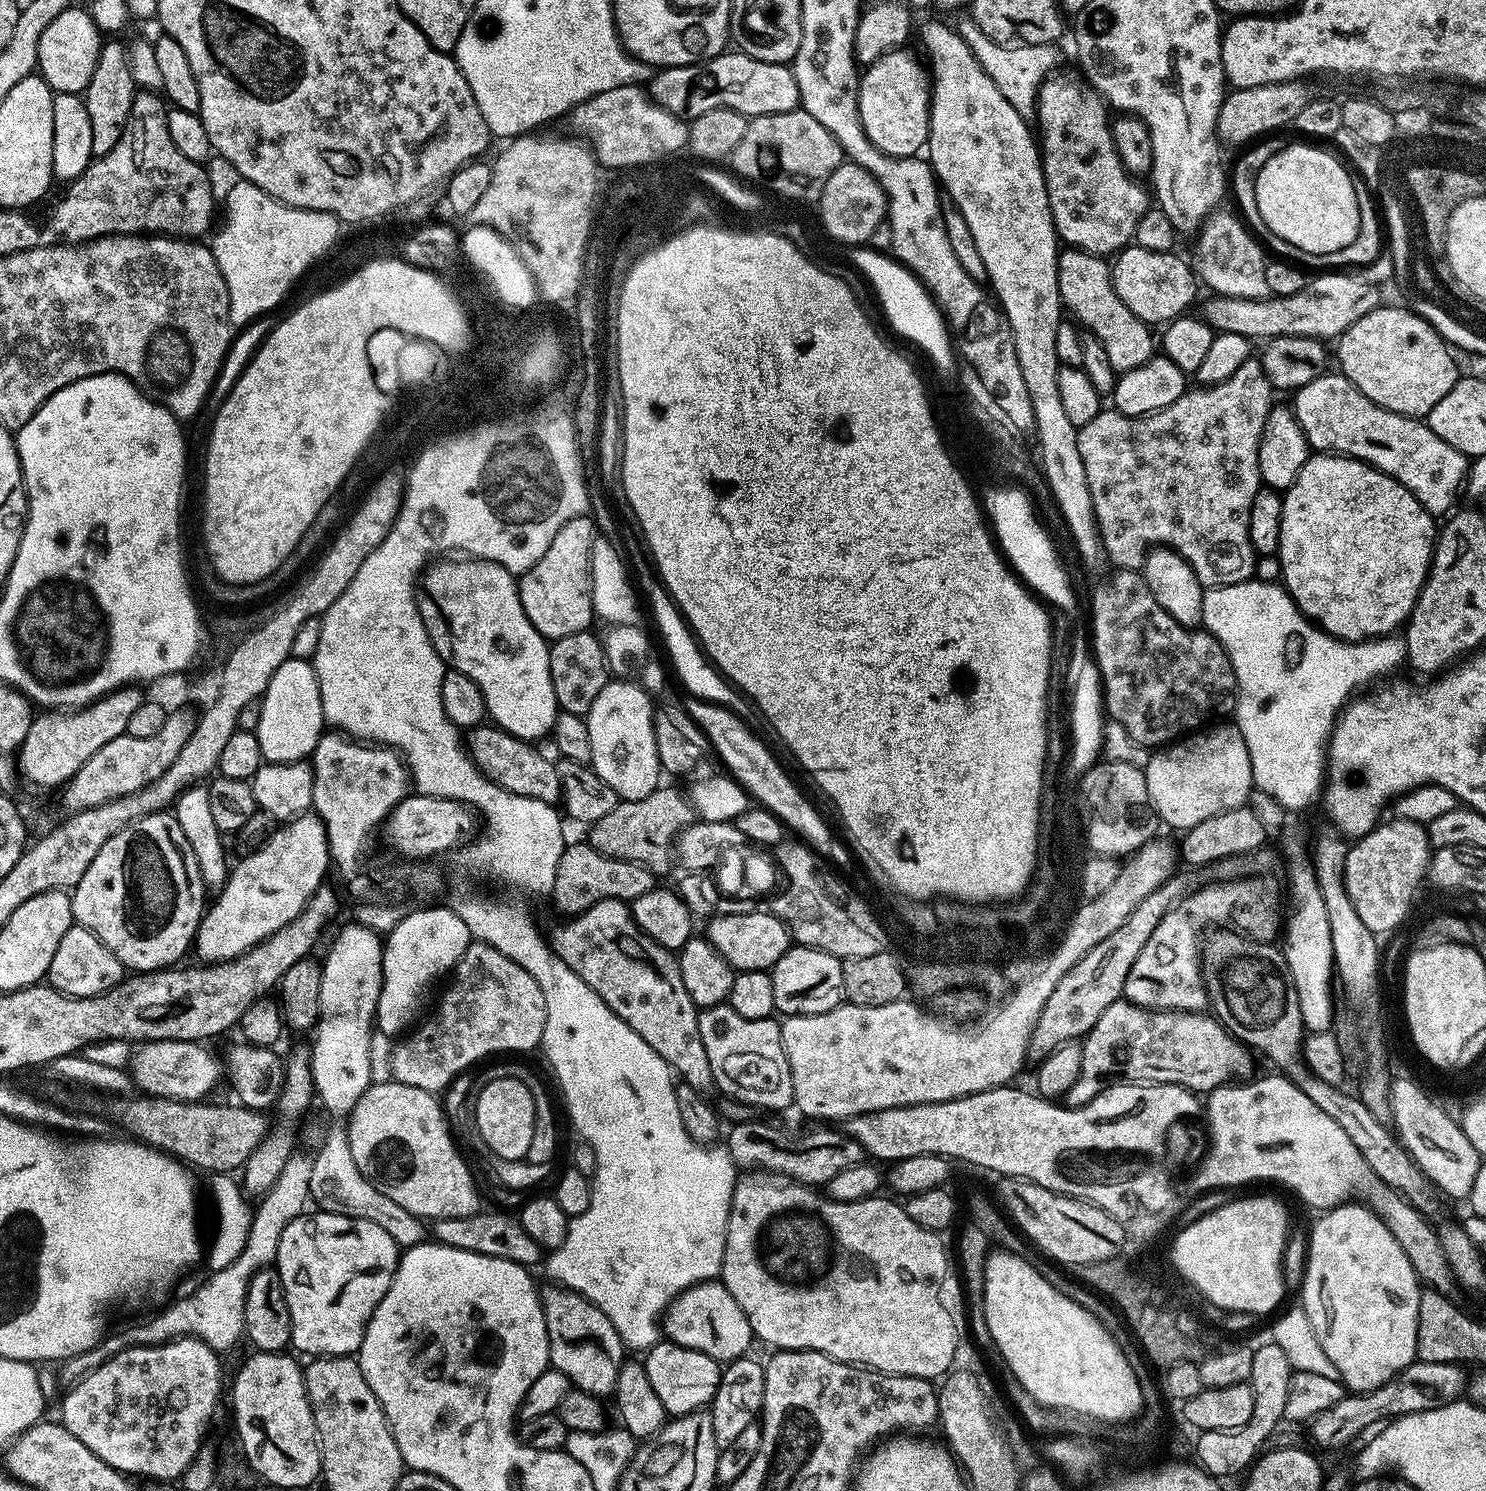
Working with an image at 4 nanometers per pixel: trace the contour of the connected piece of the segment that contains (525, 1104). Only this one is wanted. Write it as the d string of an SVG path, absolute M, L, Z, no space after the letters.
M496 1076L488 1085L475 1093L476 1131L479 1132L484 1145L494 1154L506 1158L509 1162L520 1162L530 1150L530 1138L534 1134L534 1098L522 1082L512 1076Z

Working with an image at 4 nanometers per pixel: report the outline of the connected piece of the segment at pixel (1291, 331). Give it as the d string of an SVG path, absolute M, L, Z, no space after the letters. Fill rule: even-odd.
M1328 270L1307 281L1298 294L1269 298L1267 300L1247 300L1229 296L1209 295L1204 304L1202 318L1217 333L1229 332L1247 336L1249 341L1267 342L1274 336L1313 336L1325 342L1339 338L1358 318L1370 314L1381 307L1380 292L1368 280L1347 276L1344 270Z

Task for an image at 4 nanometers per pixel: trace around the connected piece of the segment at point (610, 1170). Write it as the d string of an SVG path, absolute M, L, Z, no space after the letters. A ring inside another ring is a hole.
M464 896L457 904L454 904L454 910L462 918L462 922L466 922L466 930L470 930L475 943L494 946L494 950L506 954L510 962L518 962L518 966L522 966L522 970L526 970L526 974L530 974L530 978L538 982L538 990L542 990L542 998L546 998L546 1026L544 1027L542 1053L544 1052L553 1074L556 1075L557 1082L560 1083L561 1090L564 1091L564 1100L568 1103L568 1116L572 1119L573 1126L580 1131L579 1139L583 1143L594 1146L598 1158L598 1170L591 1181L590 1206L586 1206L582 1214L569 1219L564 1245L561 1248L551 1249L549 1256L552 1257L548 1260L549 1277L547 1279L559 1284L561 1288L573 1288L594 1306L598 1306L598 1310L602 1310L602 1314L606 1314L606 1318L614 1322L614 1330L618 1330L625 1349L653 1348L662 1339L661 1320L664 1311L672 1305L673 1300L681 1296L690 1286L700 1284L703 1280L717 1279L721 1275L724 1266L728 1215L732 1209L732 1195L738 1179L736 1163L732 1160L732 1155L728 1153L727 1147L705 1146L694 1142L690 1134L686 1134L686 1126L682 1126L682 1118L678 1115L677 1081L674 1079L672 1069L661 1056L654 1054L654 1050L650 1050L650 1046L646 1046L646 1042L642 1042L642 1038L638 1038L638 1034L634 1034L634 1030L630 1030L630 1026L626 1026L626 1022L622 1022L622 1018L618 1018L618 1014L614 1014L614 1010L610 1010L610 1006L606 1006L606 1002L602 1002L602 998L598 998L598 994L594 994L594 990L590 990L590 986L586 986L586 982L582 982L582 978L578 978L578 974L574 974L574 970L570 970L570 966L566 966L566 962L562 962L562 958L558 958L558 954L546 939L545 933L543 936L536 929L536 924L526 909L519 908L516 904L495 904L494 901L483 900L480 896Z

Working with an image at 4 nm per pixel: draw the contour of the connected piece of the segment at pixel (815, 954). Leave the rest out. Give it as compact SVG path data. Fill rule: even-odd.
M793 946L778 958L778 962L770 969L774 982L774 1002L776 1012L785 1017L809 1016L822 1014L832 1008L840 1007L844 994L842 986L842 970L844 965L836 956L826 954L822 950Z

